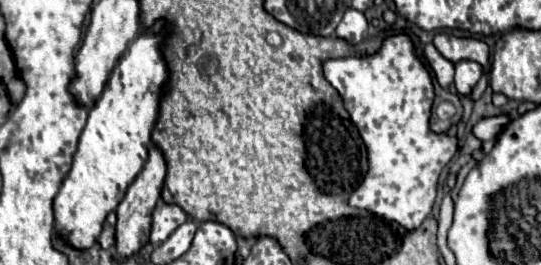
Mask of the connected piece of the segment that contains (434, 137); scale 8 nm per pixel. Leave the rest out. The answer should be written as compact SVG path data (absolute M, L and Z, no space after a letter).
M397 33L385 37L381 47L373 55L325 59L323 75L343 97L345 109L349 111L351 121L357 125L359 135L367 147L369 169L361 185L351 193L349 205L371 211L389 221L395 221L409 231L417 229L431 215L435 195L437 195L437 179L443 167L455 157L459 149L459 141L457 137L449 137L447 133L433 133L429 129L429 115L435 99L433 79L427 67L417 57L413 39L407 33Z

